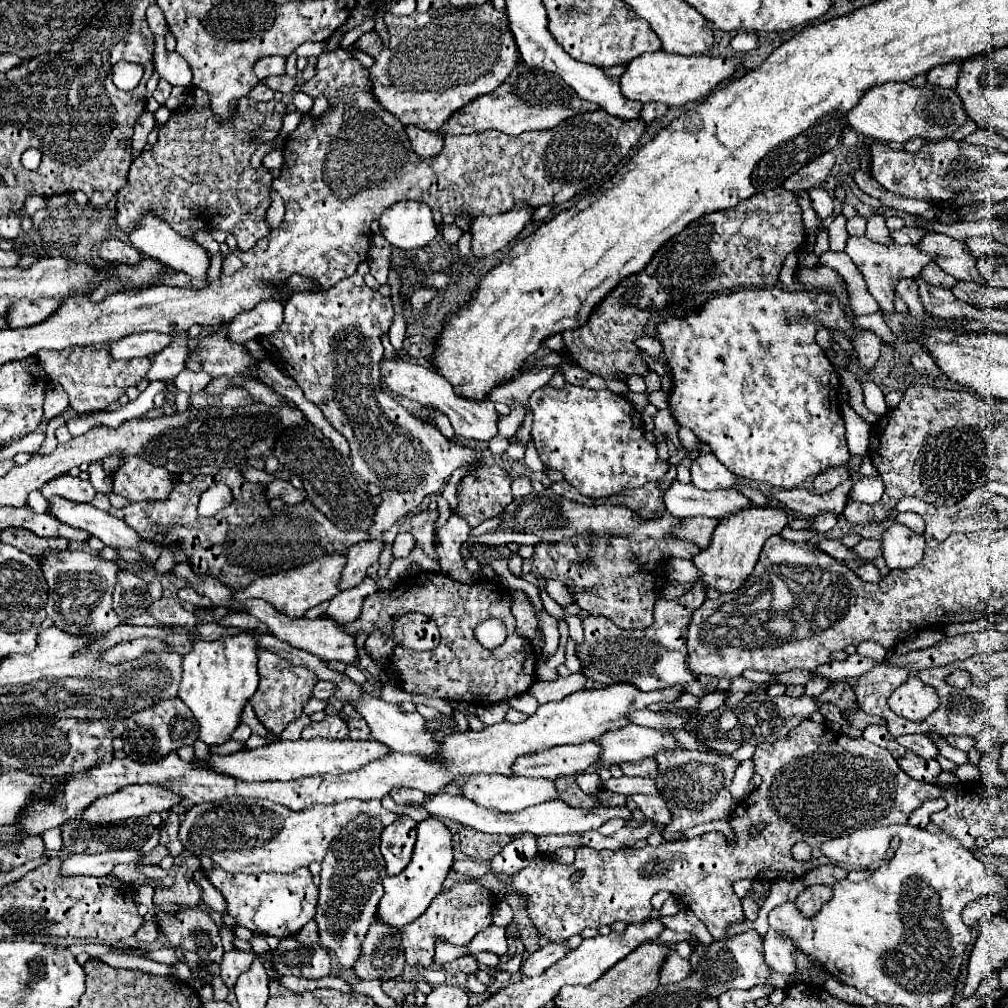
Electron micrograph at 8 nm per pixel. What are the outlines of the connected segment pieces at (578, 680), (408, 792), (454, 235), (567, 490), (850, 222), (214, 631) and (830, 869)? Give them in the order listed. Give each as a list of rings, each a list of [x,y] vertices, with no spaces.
[[[573,673],[573,675],[569,675],[567,679],[559,677],[557,681],[551,681],[551,683],[537,681],[537,683],[529,689],[529,693],[537,699],[540,705],[553,701],[561,701],[563,697],[567,697],[567,695],[571,695],[571,693],[583,689],[583,687],[585,687],[585,681],[587,681],[587,679],[585,679],[583,673]]]
[[[397,789],[391,797],[401,807],[421,807],[421,803],[425,803],[425,795],[415,789]]]
[[[453,223],[453,225],[443,225],[441,227],[441,233],[443,233],[443,239],[447,241],[447,243],[457,243],[459,241],[459,237],[463,235],[463,231]]]
[[[553,483],[551,489],[553,489],[557,495],[561,495],[561,497],[565,497],[565,499],[571,499],[571,501],[591,501],[589,497],[583,497],[583,495],[581,495],[573,485],[569,485],[569,483]]]
[[[855,215],[851,219],[847,219],[847,231],[850,237],[861,237],[865,235],[865,225],[867,225],[867,219],[861,217],[861,215]]]
[[[199,623],[197,625],[197,631],[199,635],[193,635],[193,637],[201,637],[205,641],[215,641],[215,639],[221,639],[221,637],[227,637],[227,635],[239,635],[241,629],[235,629],[235,627],[225,627],[225,625],[219,625],[219,623]]]
[[[823,865],[823,867],[817,867],[817,869],[809,871],[803,877],[803,883],[807,883],[807,887],[811,887],[811,885],[829,885],[829,887],[833,887],[839,879],[845,879],[845,877],[847,877],[847,869],[843,869],[839,865]]]

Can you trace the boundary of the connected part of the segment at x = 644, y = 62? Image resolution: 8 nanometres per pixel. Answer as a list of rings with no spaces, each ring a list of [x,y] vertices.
[[[665,51],[645,53],[633,59],[621,77],[621,91],[625,97],[641,103],[665,103],[669,107],[683,107],[709,95],[719,83],[729,81],[743,67],[743,59],[735,57],[683,57]]]

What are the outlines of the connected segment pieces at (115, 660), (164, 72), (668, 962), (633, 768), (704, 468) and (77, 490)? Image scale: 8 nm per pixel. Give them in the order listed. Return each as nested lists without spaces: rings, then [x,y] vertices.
[[[141,637],[141,639],[133,639],[133,641],[125,641],[125,643],[113,645],[111,649],[107,649],[107,651],[101,653],[101,659],[107,661],[107,663],[111,663],[111,665],[121,665],[125,661],[139,659],[147,651],[153,651],[153,653],[167,651],[167,643],[161,641],[161,639]]]
[[[155,35],[155,71],[159,73],[161,79],[165,79],[167,83],[171,83],[173,87],[189,87],[191,85],[191,67],[189,63],[185,63],[185,59],[181,59],[181,55],[177,55],[175,51],[169,53],[165,49],[165,39],[161,35]]]
[[[669,945],[669,955],[665,957],[665,961],[663,961],[663,965],[661,965],[659,979],[661,979],[661,983],[665,983],[665,985],[677,983],[677,981],[681,981],[681,979],[687,977],[689,969],[691,969],[689,961],[683,959],[673,945]]]
[[[645,759],[639,763],[623,763],[621,771],[623,771],[623,775],[629,775],[629,777],[651,777],[651,779],[655,779],[655,775],[659,775],[655,759]]]
[[[701,453],[701,457],[693,461],[691,479],[691,483],[703,491],[729,489],[737,481],[737,477],[725,465],[721,465],[713,453]]]
[[[61,475],[53,481],[49,481],[41,491],[47,499],[51,495],[59,495],[59,497],[71,499],[75,503],[89,503],[95,495],[95,489],[89,481],[83,481],[83,479],[71,477],[71,475]]]

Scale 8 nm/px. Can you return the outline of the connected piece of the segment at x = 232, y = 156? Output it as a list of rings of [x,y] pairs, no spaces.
[[[191,87],[187,99],[183,101],[183,105],[179,105],[179,107],[171,113],[169,121],[159,129],[159,139],[157,139],[157,143],[155,143],[151,149],[147,149],[147,151],[141,151],[141,153],[135,157],[135,161],[133,161],[133,165],[131,165],[131,171],[129,171],[129,183],[117,193],[117,225],[119,225],[119,229],[121,229],[125,235],[129,235],[129,231],[131,231],[133,227],[137,227],[137,223],[141,221],[141,217],[145,217],[145,213],[155,213],[159,219],[165,219],[165,223],[171,223],[171,227],[173,227],[181,237],[193,239],[197,231],[221,229],[221,231],[225,231],[225,233],[233,233],[233,235],[235,235],[237,247],[239,247],[241,251],[249,251],[259,239],[263,239],[263,237],[271,231],[271,227],[267,225],[265,219],[267,219],[267,209],[271,207],[271,197],[269,197],[269,193],[271,193],[271,181],[273,181],[273,175],[271,175],[269,169],[265,169],[265,167],[253,169],[253,167],[251,167],[251,155],[257,151],[259,145],[263,145],[265,141],[269,141],[269,139],[273,139],[273,137],[277,137],[277,135],[281,133],[285,113],[287,113],[287,107],[285,107],[281,101],[267,101],[267,103],[263,103],[263,101],[253,101],[253,99],[243,97],[243,103],[241,103],[241,107],[239,107],[239,111],[237,111],[237,117],[235,117],[231,123],[227,123],[227,125],[217,125],[215,119],[213,119],[213,113],[211,113],[211,109],[209,109],[209,95],[207,95],[203,89],[199,89],[199,87]]]

